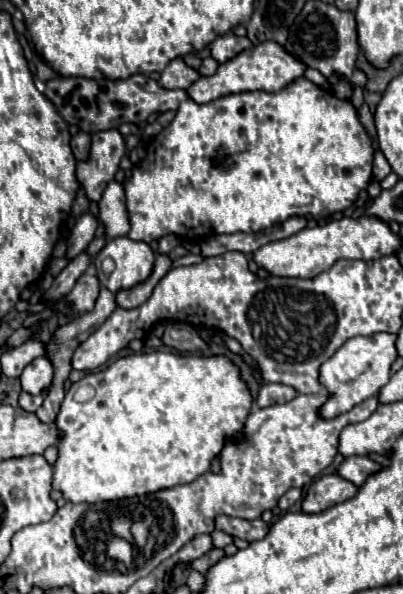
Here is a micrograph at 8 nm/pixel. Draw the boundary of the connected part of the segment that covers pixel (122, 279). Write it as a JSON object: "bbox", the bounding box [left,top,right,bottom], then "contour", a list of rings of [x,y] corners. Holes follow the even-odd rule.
{"bbox":[96,236,154,292],"contour":[[[128,236],[114,238],[106,242],[106,246],[96,256],[98,266],[98,278],[110,292],[118,292],[122,288],[132,288],[136,284],[142,284],[154,268],[154,252],[146,242],[130,240]],[[104,258],[112,258],[116,262],[116,268],[112,274],[104,274],[100,270],[100,264]]]}

